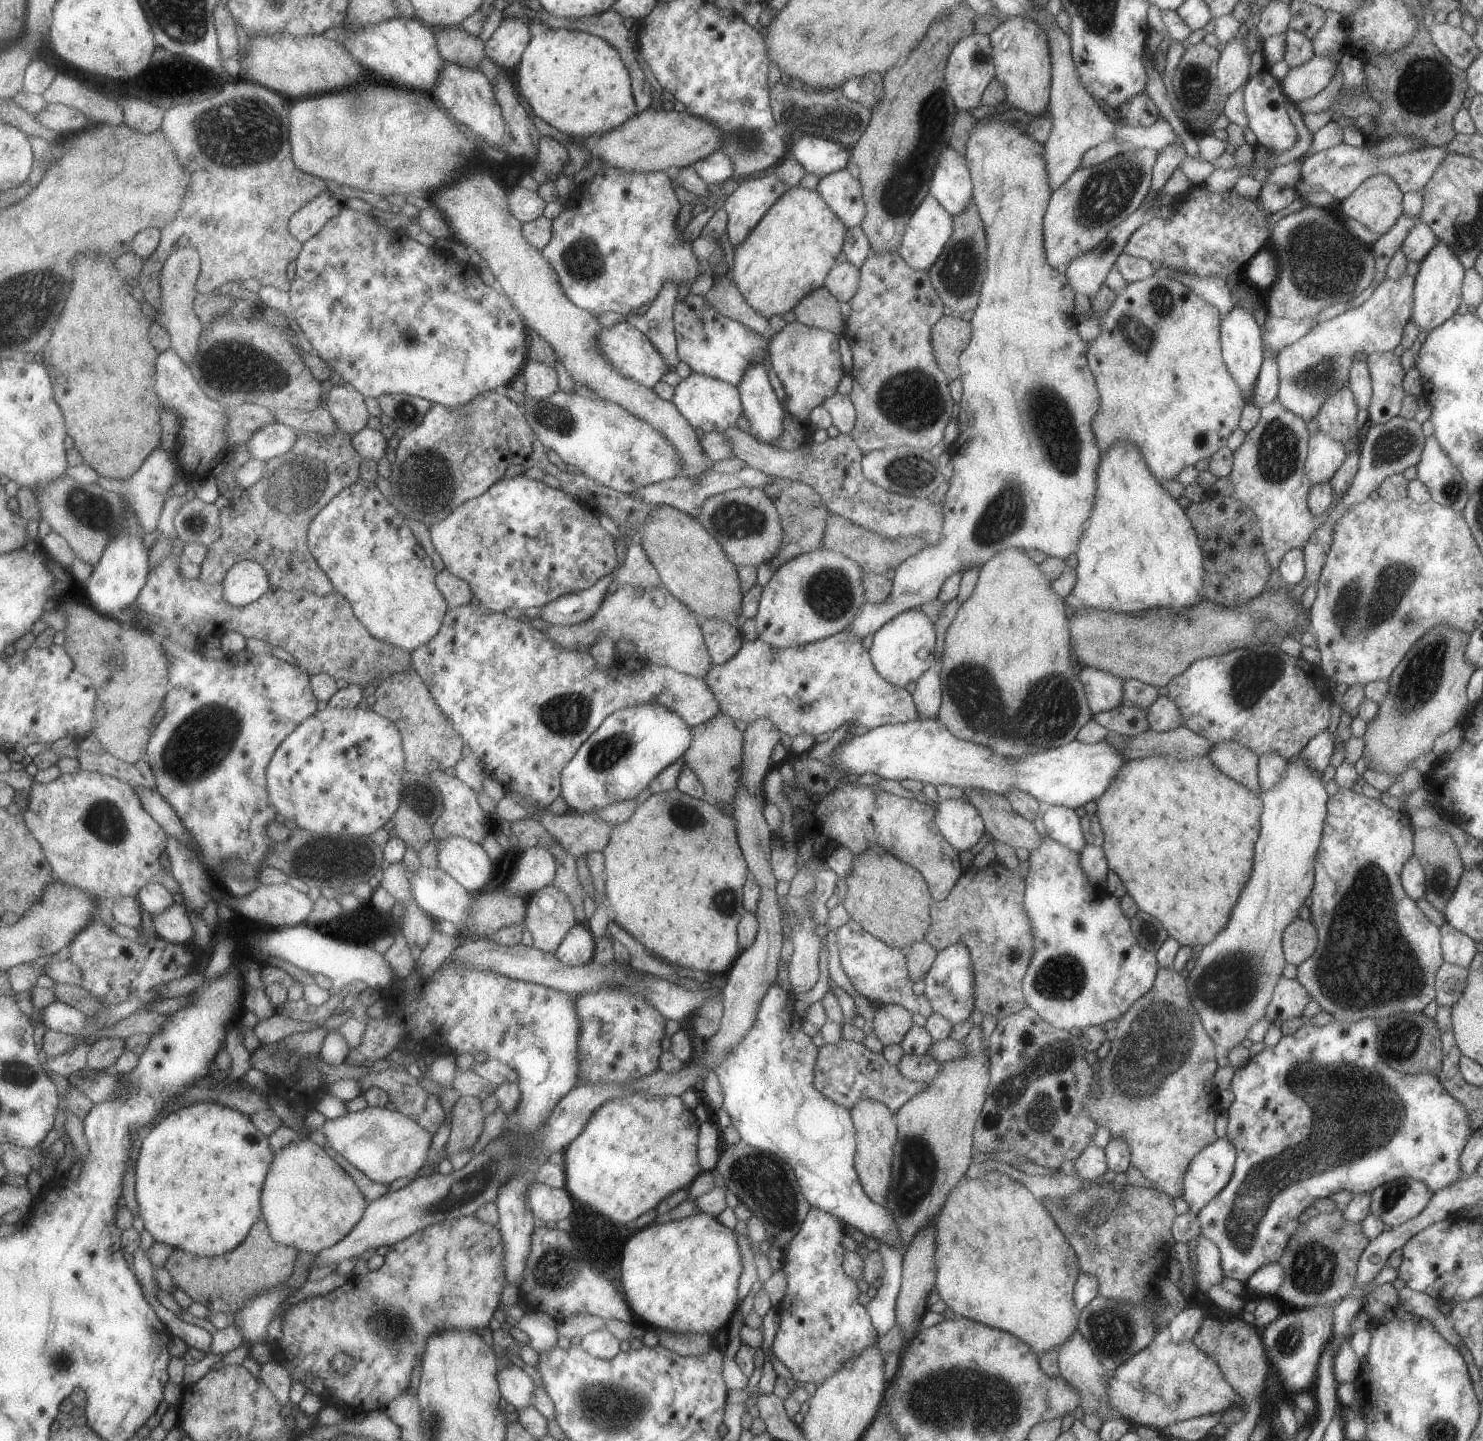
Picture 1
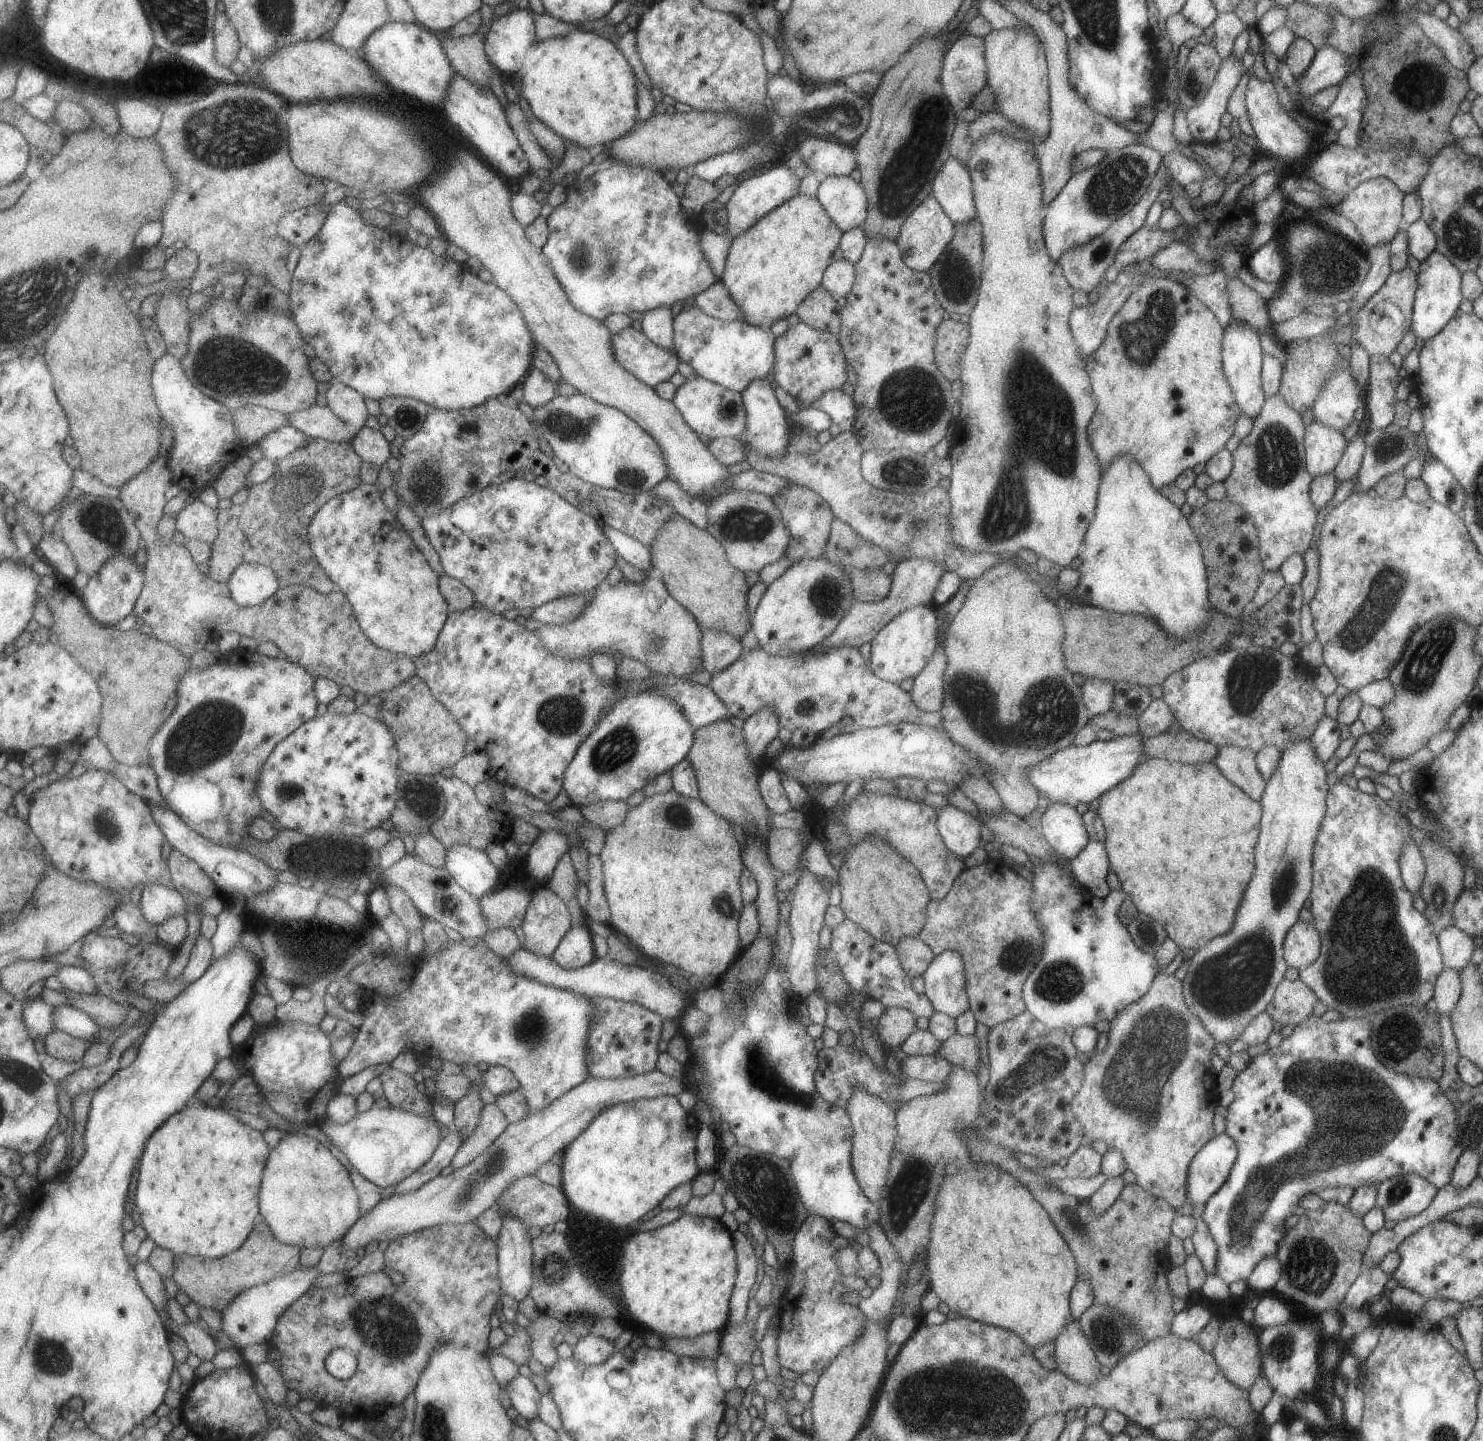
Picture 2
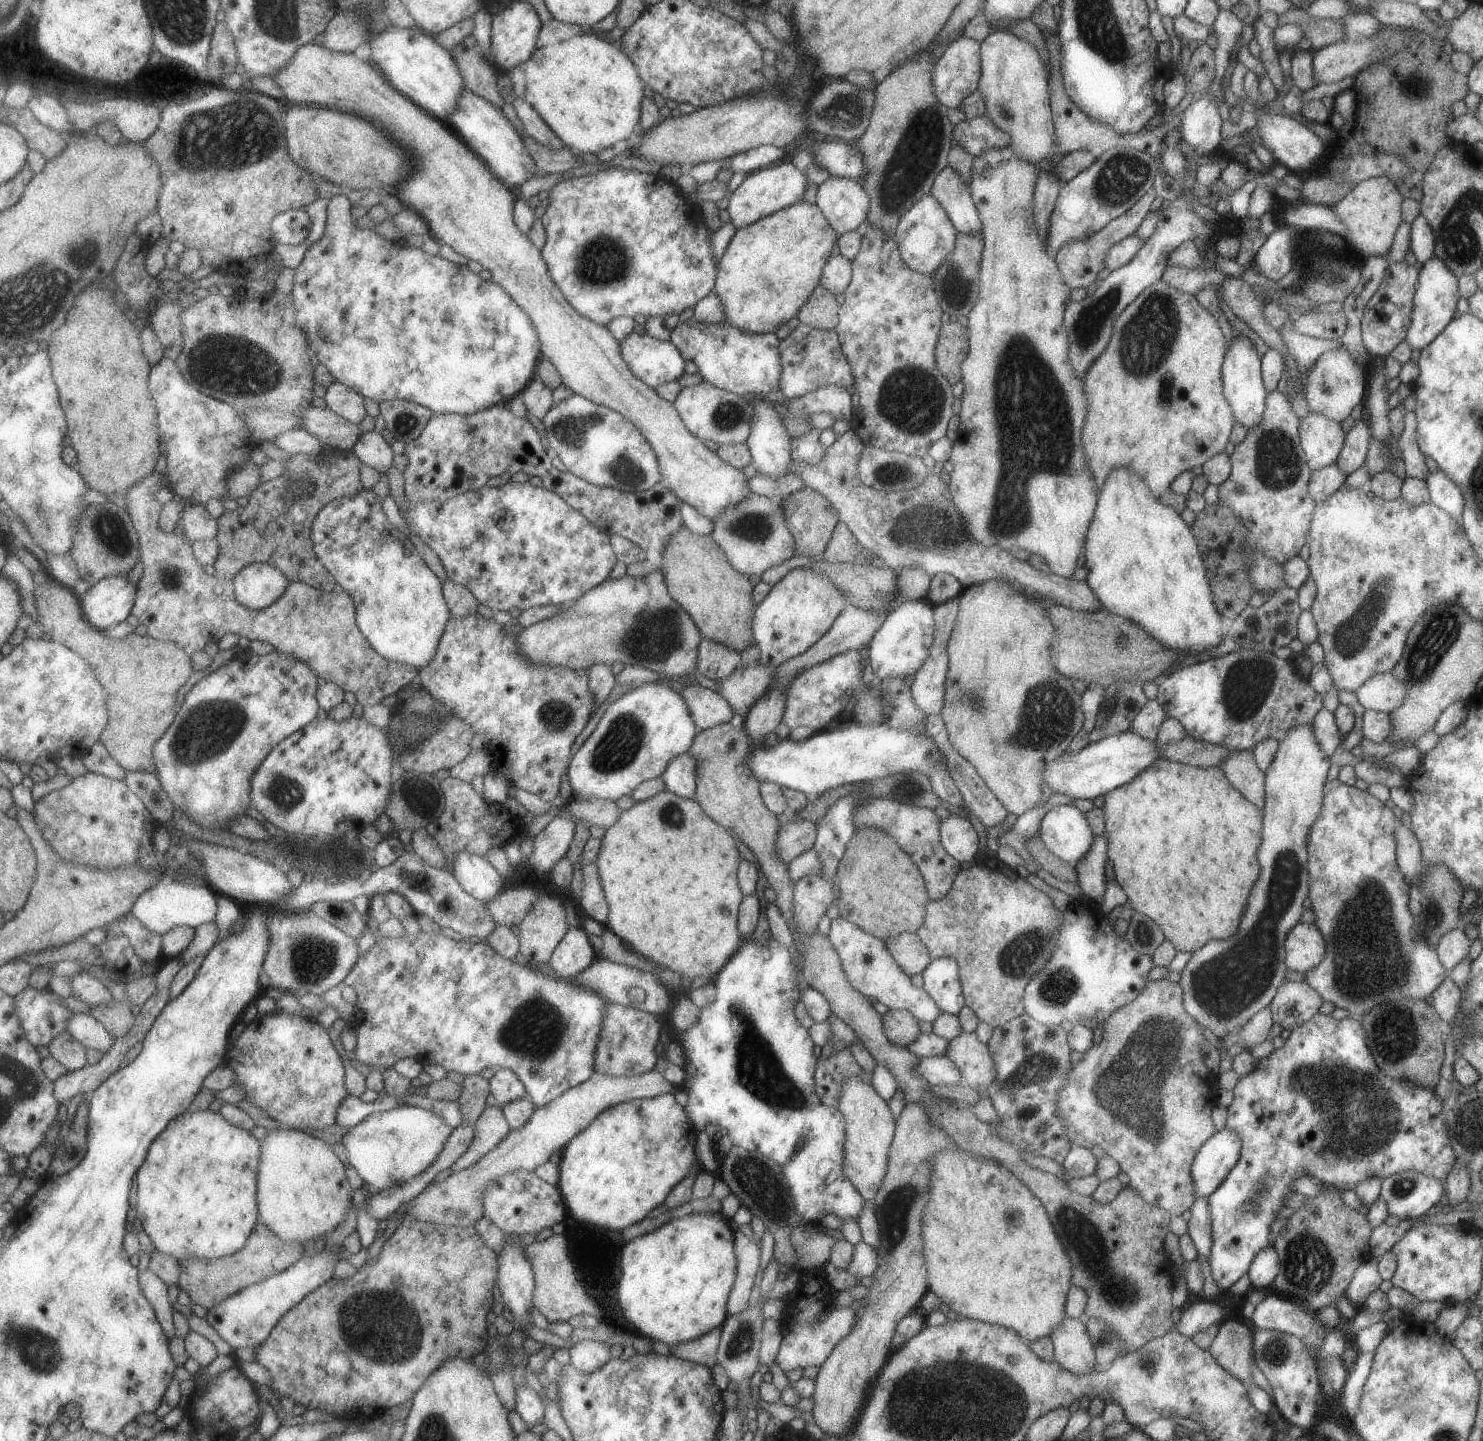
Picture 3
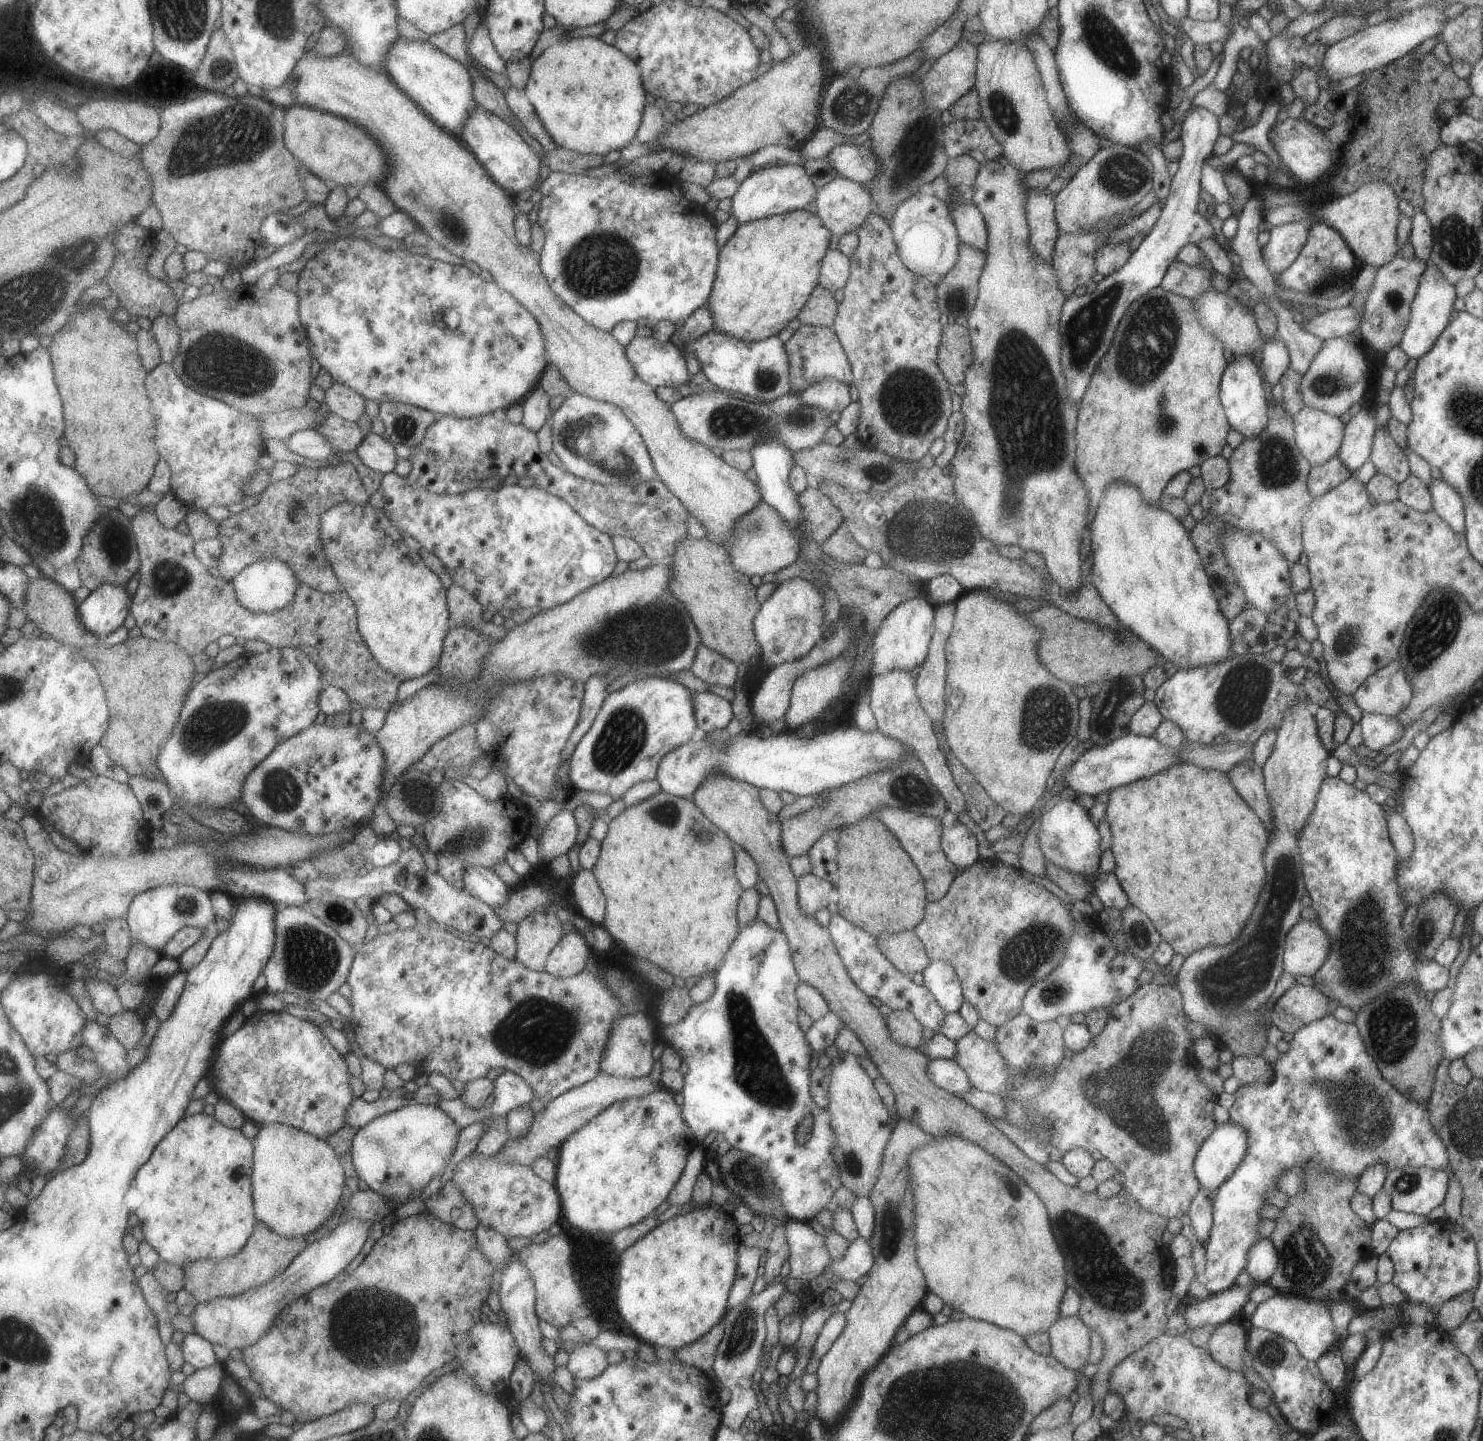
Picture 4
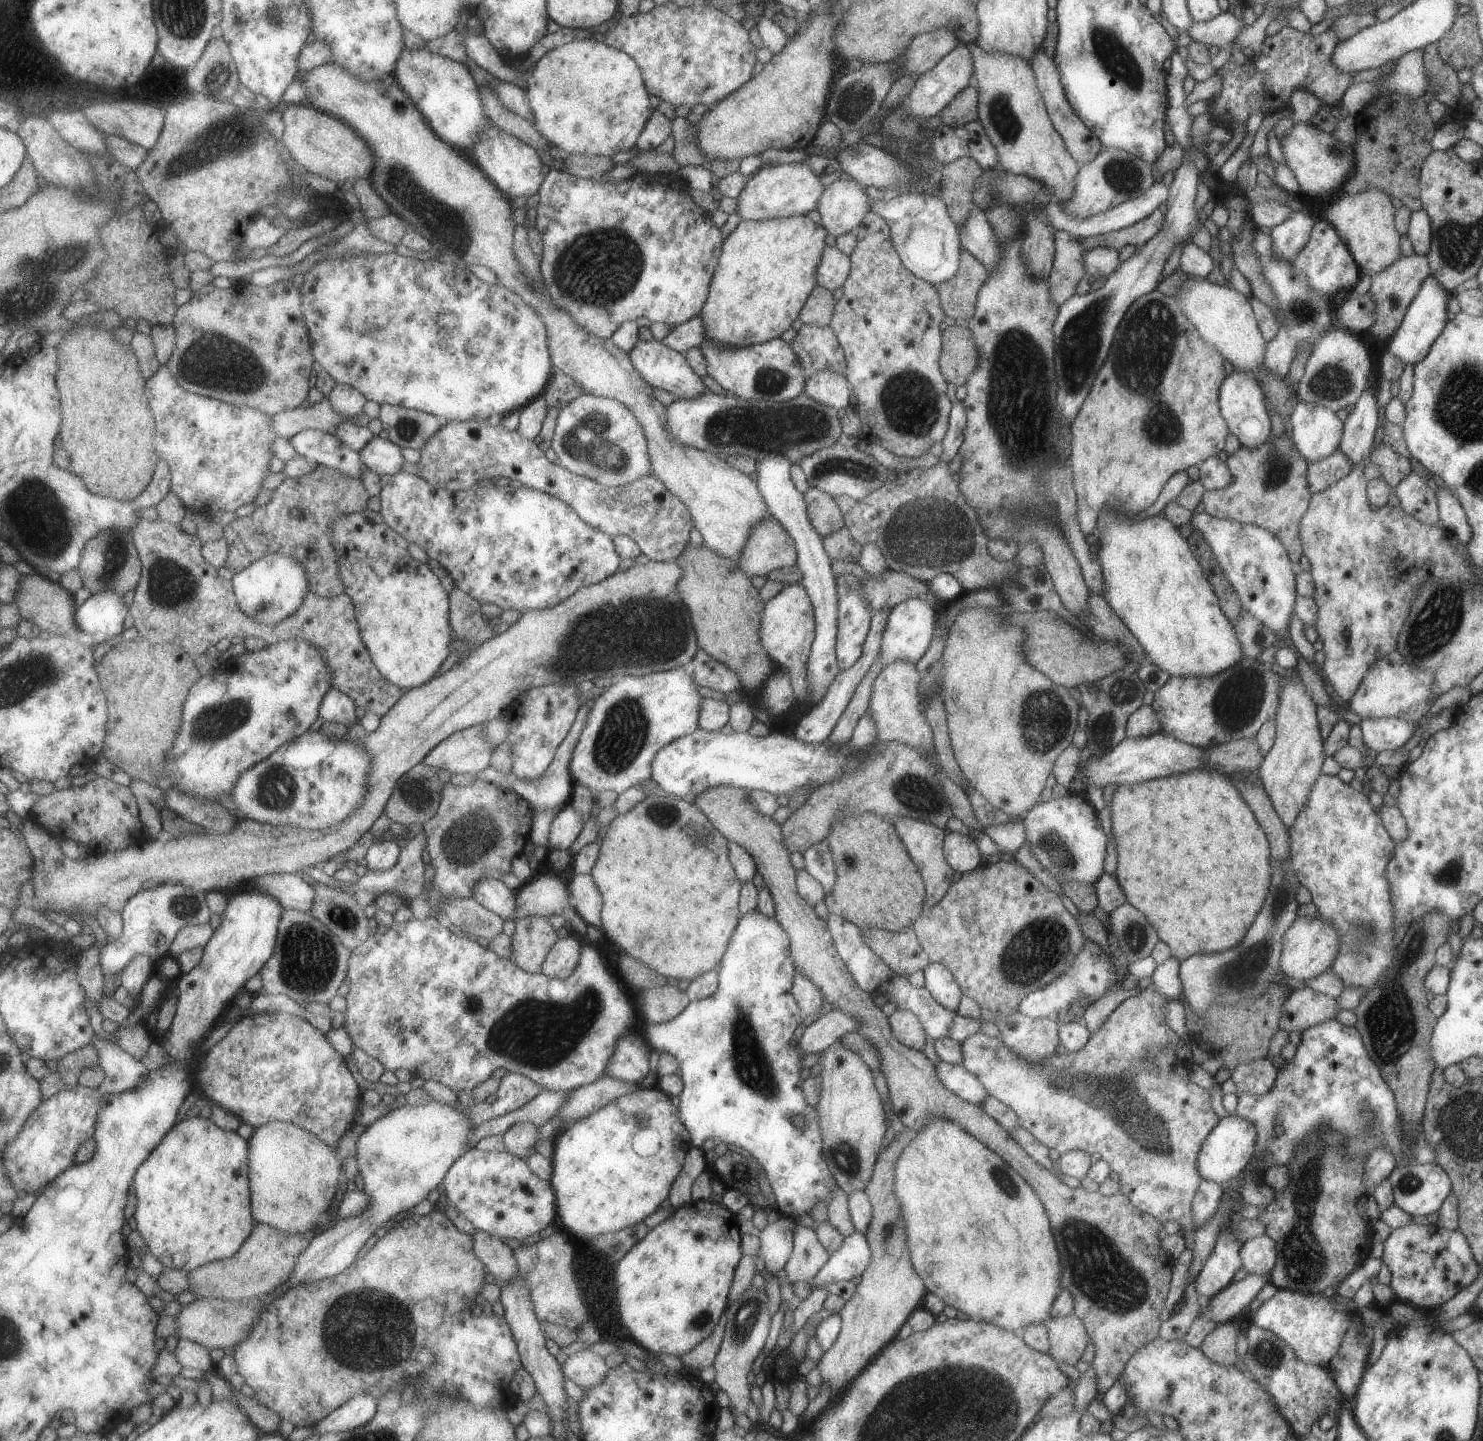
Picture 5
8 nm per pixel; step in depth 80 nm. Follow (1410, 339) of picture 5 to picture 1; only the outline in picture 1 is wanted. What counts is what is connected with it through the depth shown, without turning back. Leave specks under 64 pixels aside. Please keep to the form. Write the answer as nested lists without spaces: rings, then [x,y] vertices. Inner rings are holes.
[[[1437,241],[1435,246],[1418,262],[1418,273],[1414,276],[1413,304],[1411,318],[1418,330],[1429,332],[1437,325],[1445,322],[1459,304],[1462,303],[1461,285],[1465,268],[1443,241]]]

